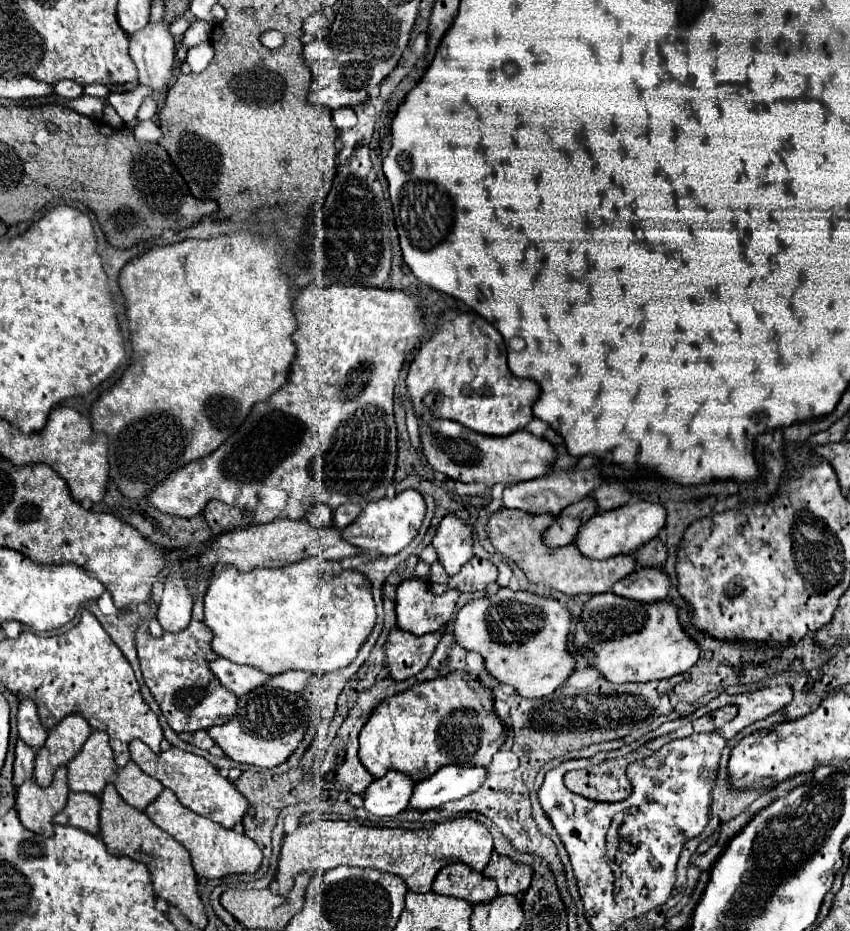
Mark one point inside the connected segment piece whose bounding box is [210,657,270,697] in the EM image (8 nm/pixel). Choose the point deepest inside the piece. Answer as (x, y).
(238, 679)

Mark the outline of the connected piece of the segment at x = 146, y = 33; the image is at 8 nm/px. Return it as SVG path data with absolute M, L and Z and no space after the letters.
M148 23L144 29L130 35L130 57L138 69L140 85L152 89L154 97L162 97L166 93L172 67L174 67L176 43L168 33L166 23Z

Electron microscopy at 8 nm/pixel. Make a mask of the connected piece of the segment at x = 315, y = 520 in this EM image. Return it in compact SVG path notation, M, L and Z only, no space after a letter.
M318 505L306 519L314 529L326 529L332 525L332 509L326 505Z

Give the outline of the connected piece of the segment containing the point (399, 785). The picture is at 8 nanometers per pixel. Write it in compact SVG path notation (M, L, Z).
M386 773L374 779L364 791L364 809L376 817L396 817L408 807L408 797L412 797L414 781L410 777L400 777L400 773Z

